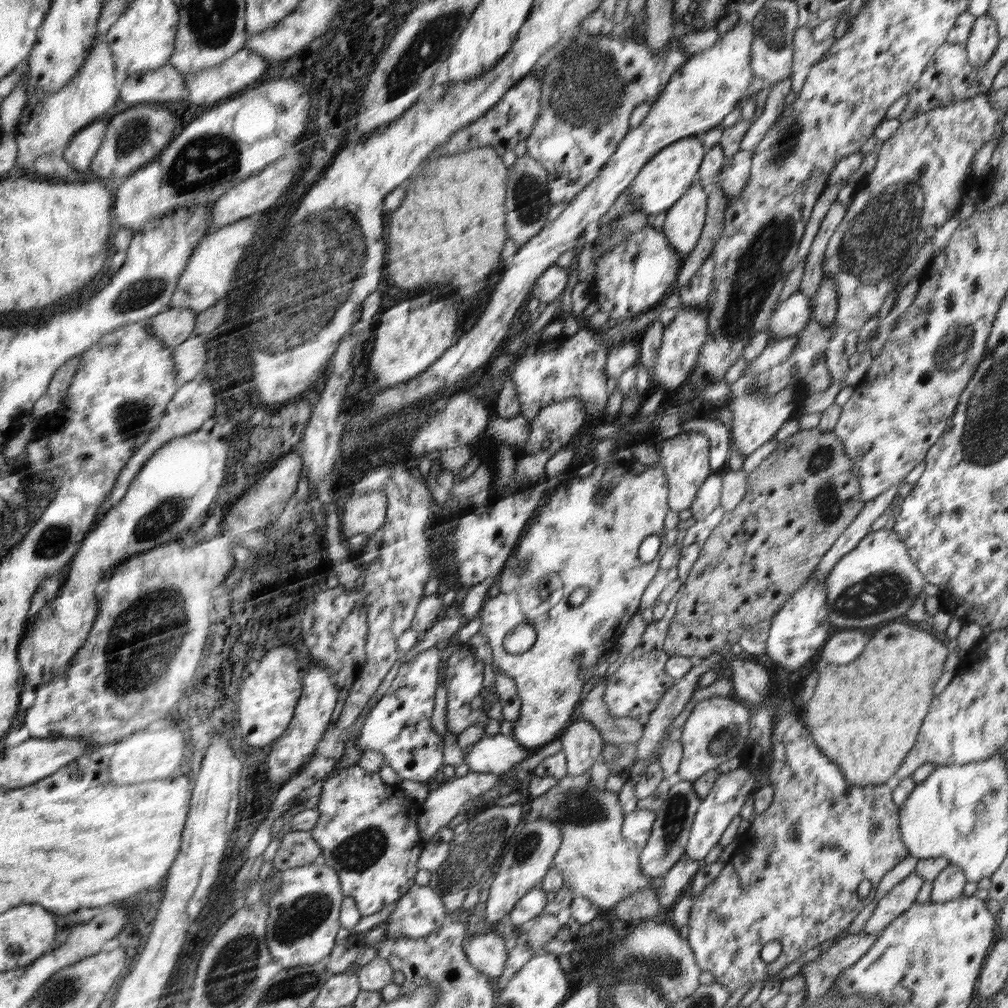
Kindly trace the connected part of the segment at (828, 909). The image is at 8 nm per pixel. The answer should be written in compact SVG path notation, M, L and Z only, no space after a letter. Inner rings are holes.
M727 655L725 660L722 660L722 665L726 667L729 666L732 674L733 689L732 693L735 694L737 699L743 701L749 705L749 707L760 707L765 706L775 706L775 725L771 736L771 755L770 764L766 769L766 772L762 778L762 785L767 785L774 788L773 802L770 806L762 812L762 814L757 814L752 817L751 825L749 826L749 831L746 836L739 840L737 843L736 852L734 852L732 858L724 865L724 868L720 871L720 874L701 892L698 898L695 898L692 908L690 909L689 919L687 922L689 928L689 934L687 941L691 946L692 952L695 956L695 961L697 965L704 970L704 972L711 972L715 978L716 983L726 986L726 989L730 993L736 992L741 989L742 986L752 983L752 985L760 985L766 982L766 979L773 974L770 981L765 984L778 984L778 974L786 968L789 964L792 964L794 960L798 960L802 954L806 954L808 950L816 948L819 944L824 944L828 940L833 940L838 938L844 930L852 924L852 921L862 909L875 899L875 892L878 888L880 879L890 872L896 864L901 860L904 860L909 855L909 850L906 848L904 841L902 840L902 835L900 832L900 811L899 806L892 800L892 792L896 789L896 784L880 784L872 785L869 787L856 787L850 786L846 783L844 775L840 770L840 767L834 765L833 762L822 753L816 746L814 737L810 734L810 731L806 728L804 722L802 722L798 716L798 711L793 711L793 704L790 701L784 700L780 694L774 694L772 691L772 681L770 680L770 673L764 665L760 664L755 658L743 656ZM862 880L870 880L871 891L862 901L858 897L857 888L858 884ZM772 940L778 940L782 945L782 950L778 958L773 962L766 963L760 958L760 950L763 946L766 946L768 942Z

